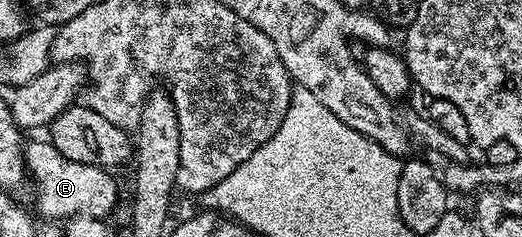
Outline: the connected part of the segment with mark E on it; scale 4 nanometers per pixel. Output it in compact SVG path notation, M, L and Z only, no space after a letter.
M48 140L33 142L24 147L25 164L31 182L37 185L37 206L45 218L68 220L78 216L108 219L117 206L117 182L103 166L88 166L67 160Z

